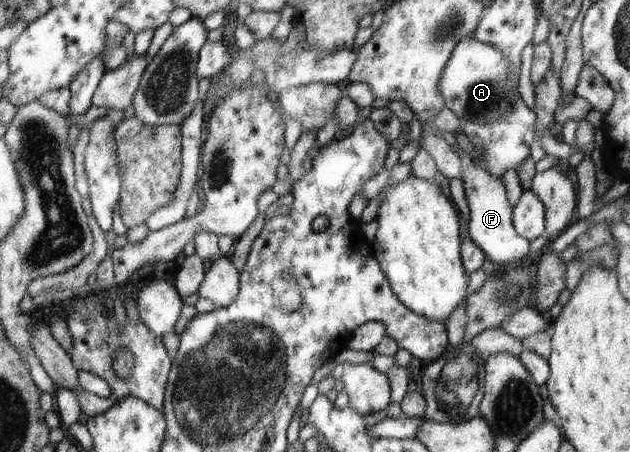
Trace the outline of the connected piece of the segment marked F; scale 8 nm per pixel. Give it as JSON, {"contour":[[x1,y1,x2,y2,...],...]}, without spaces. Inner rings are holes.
{"contour":[[473,162,462,172,461,178,465,198,469,207,468,236,495,264,495,267,506,267,523,263,530,253,530,241,516,233,512,223,512,204,507,201,507,190,501,177,491,174,487,169]]}

